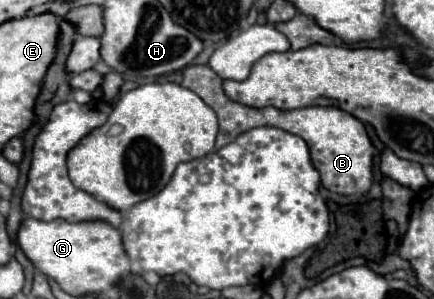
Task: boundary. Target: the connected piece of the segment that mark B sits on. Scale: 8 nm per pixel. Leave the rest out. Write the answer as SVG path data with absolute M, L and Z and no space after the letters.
M189 65L183 69L183 81L181 85L195 91L219 117L219 135L215 149L219 151L227 143L231 143L237 135L243 131L249 131L253 127L279 127L287 133L299 135L311 153L311 163L319 171L321 185L327 191L339 193L339 195L365 195L371 189L371 177L373 177L373 157L377 155L377 149L373 147L365 125L355 119L351 113L339 109L339 107L303 107L293 111L279 111L275 107L265 109L251 109L239 103L233 103L227 99L221 87L221 77L215 75L215 71L209 65Z

